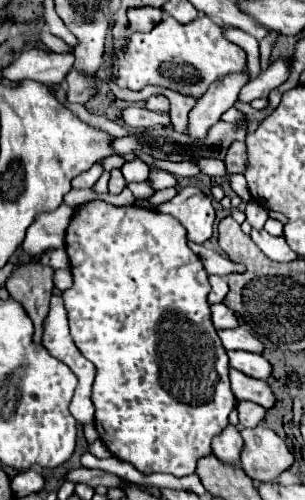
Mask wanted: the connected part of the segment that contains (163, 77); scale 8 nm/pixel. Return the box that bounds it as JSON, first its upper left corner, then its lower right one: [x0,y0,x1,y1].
[118,16,246,98]

